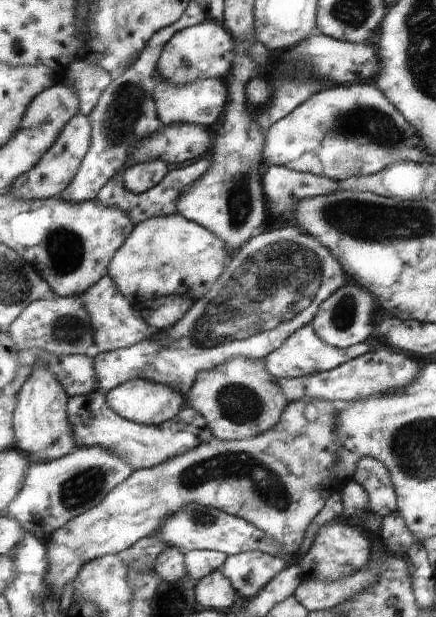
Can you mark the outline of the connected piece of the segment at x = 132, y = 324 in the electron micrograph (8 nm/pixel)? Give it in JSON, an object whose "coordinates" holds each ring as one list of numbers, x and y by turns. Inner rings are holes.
{"coordinates":[[104,276,97,281,86,293,79,295,86,307,86,313,90,315,92,327,94,327,94,350,93,352,104,353,125,348,146,339,156,339,158,333,164,330,154,329,149,325,144,316,133,309,132,303,118,289,116,283,109,276]]}

